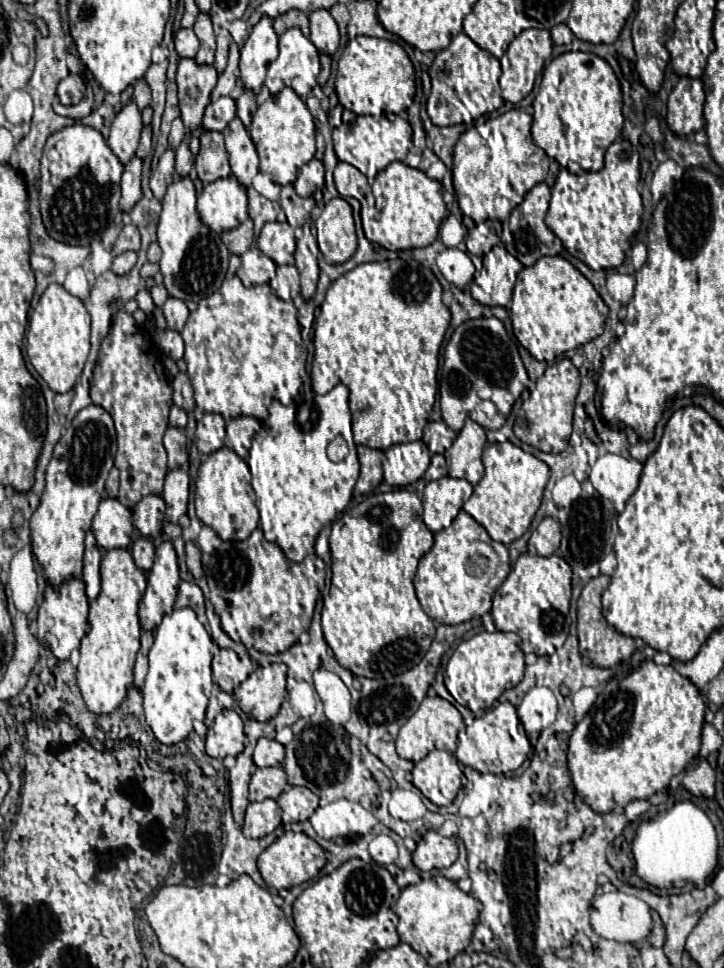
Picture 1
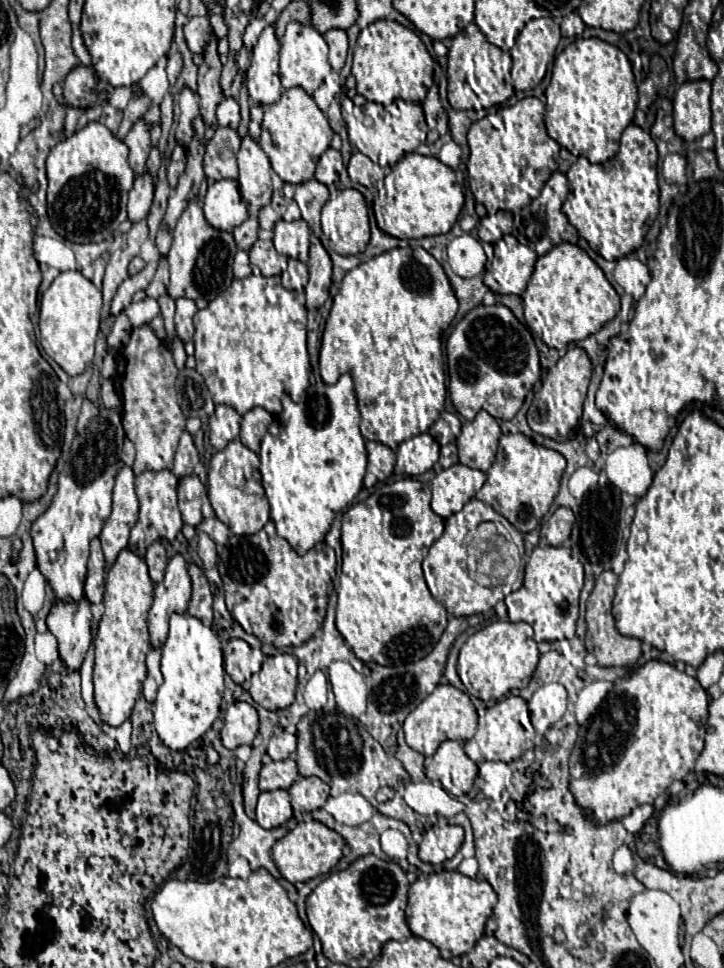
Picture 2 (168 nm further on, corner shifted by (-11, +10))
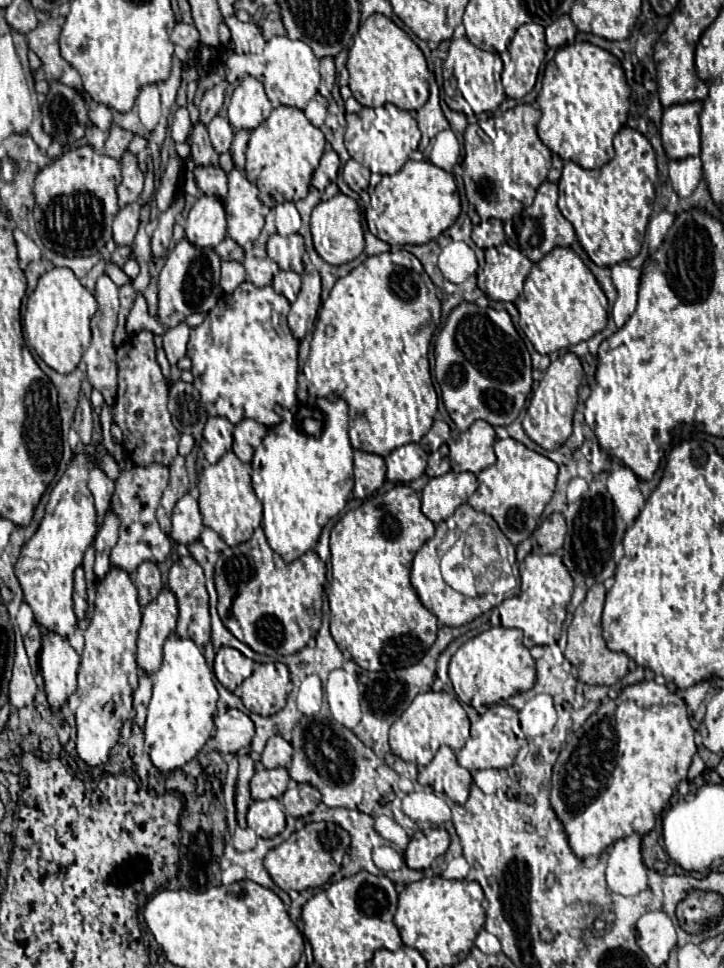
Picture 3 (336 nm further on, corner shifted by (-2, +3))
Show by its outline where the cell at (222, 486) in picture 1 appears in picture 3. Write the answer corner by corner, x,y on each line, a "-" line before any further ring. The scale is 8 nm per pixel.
227,451
215,465
209,465
199,475
199,509
203,525
221,535
227,545
239,545
247,541
261,525
263,505
257,499
251,485
251,467
237,459
233,451

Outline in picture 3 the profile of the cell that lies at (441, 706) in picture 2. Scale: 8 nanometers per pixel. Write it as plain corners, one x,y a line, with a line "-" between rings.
427,691
425,695
417,695
413,703
407,707
407,711
391,725
389,745
391,745
391,751
403,761
427,765
435,757
441,745
447,745
453,751
459,751
465,745
467,735
469,735
469,719
465,709
459,705
459,701
445,691
441,693

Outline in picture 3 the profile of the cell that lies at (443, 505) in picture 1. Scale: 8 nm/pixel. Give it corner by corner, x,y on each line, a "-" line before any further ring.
449,471
441,477
429,479
425,489
421,491
421,511
435,525
443,519
451,517
455,509
475,493
477,477
473,473
455,473

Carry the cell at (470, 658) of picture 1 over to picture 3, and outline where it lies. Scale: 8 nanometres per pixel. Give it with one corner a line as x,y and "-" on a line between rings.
493,627
457,649
449,663
449,677
458,701
481,709
529,691
535,683
535,659
523,645
523,633
519,629

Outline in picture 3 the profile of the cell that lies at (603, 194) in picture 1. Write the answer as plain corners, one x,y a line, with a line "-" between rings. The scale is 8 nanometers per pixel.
623,127
613,147
615,157
601,169
589,171
569,161
559,179
559,211
575,227
581,247
599,267
613,267
639,253
655,199
657,163
651,143
639,131

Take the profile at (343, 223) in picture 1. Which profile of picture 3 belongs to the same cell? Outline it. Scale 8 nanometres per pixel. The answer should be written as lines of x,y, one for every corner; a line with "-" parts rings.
339,193
329,201
321,201
311,213
311,235
315,251
331,265
343,265
363,253
365,239
361,227
361,213
355,199

